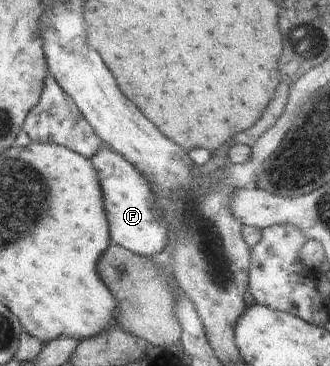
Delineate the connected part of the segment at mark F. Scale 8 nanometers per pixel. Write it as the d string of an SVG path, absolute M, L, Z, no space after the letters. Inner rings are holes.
M103 145L90 160L100 177L104 208L110 227L110 238L117 245L148 258L165 249L168 236L166 220L160 217L160 212L154 205L149 182L128 161L125 161L120 153L108 150Z

